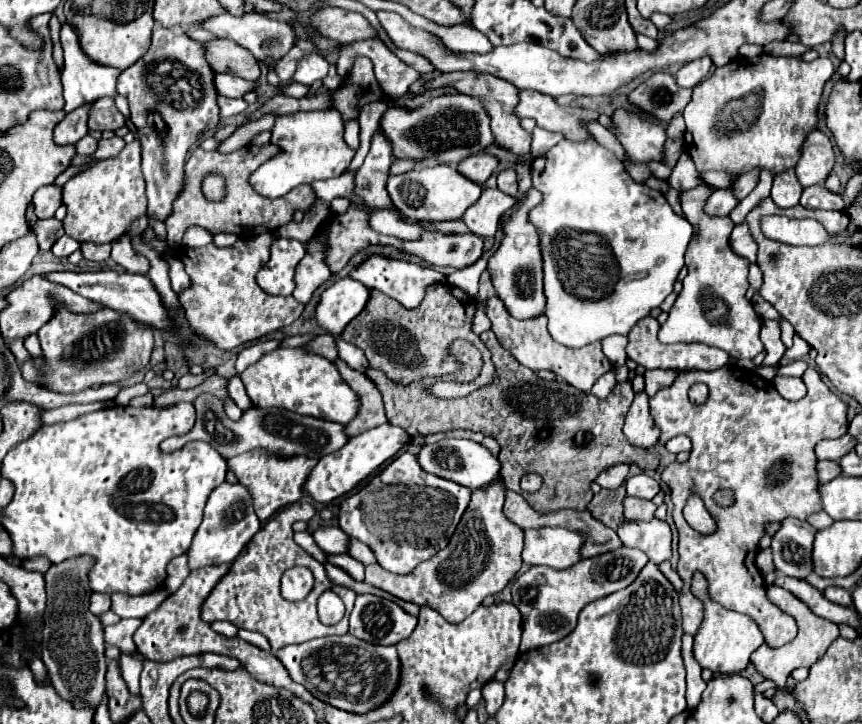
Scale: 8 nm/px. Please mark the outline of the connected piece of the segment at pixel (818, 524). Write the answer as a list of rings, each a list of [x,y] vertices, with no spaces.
[[[815,512],[815,514],[811,514],[811,516],[807,518],[807,522],[809,522],[813,528],[817,528],[817,530],[825,528],[827,524],[833,524],[833,520],[831,520],[825,512]]]

